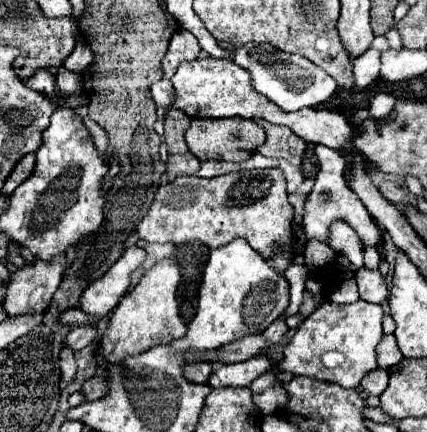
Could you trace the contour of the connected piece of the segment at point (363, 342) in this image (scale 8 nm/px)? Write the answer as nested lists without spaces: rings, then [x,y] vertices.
[[[361,299],[351,305],[337,305],[333,301],[327,301],[299,325],[293,339],[285,347],[285,359],[277,363],[277,367],[293,375],[337,383],[345,389],[359,387],[361,379],[377,367],[375,347],[383,335],[381,319],[381,305]]]

